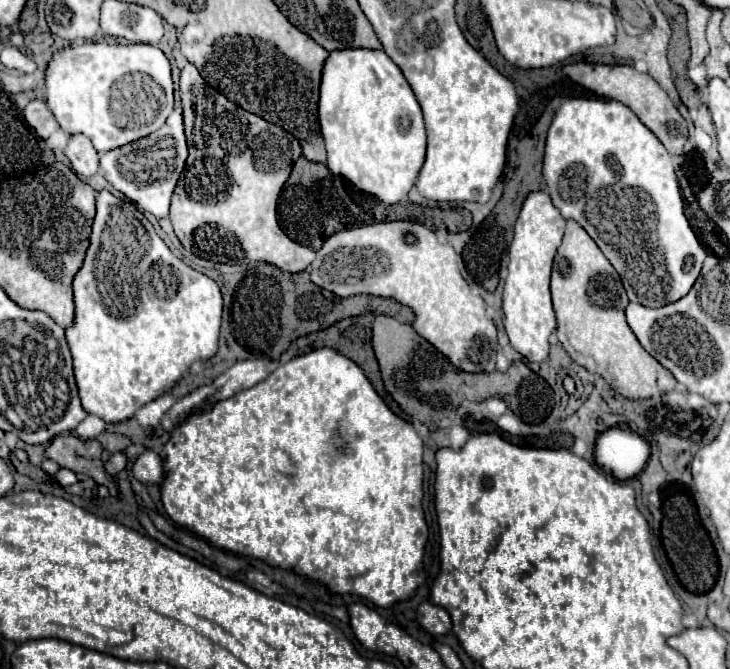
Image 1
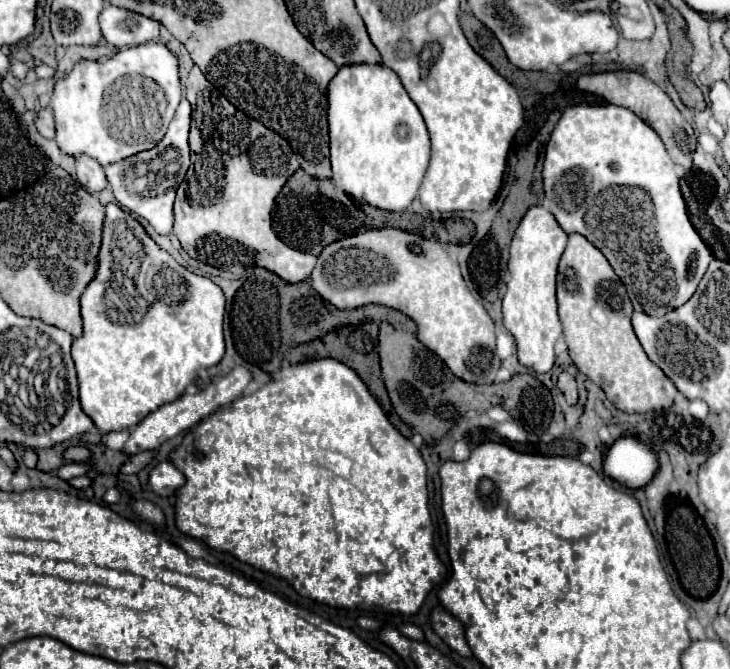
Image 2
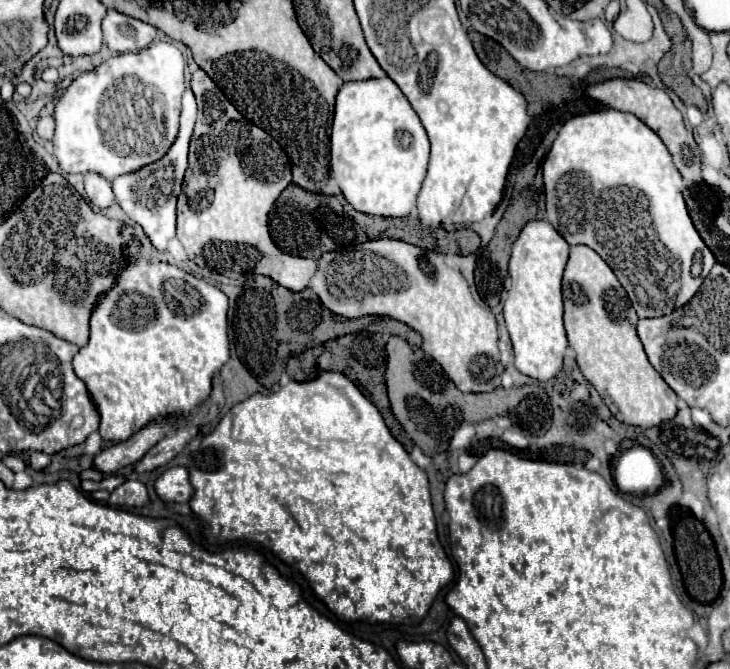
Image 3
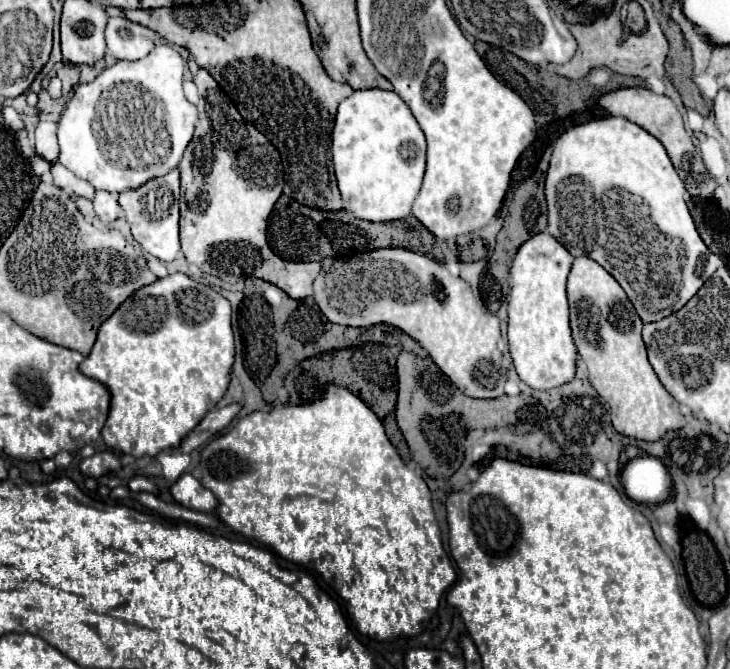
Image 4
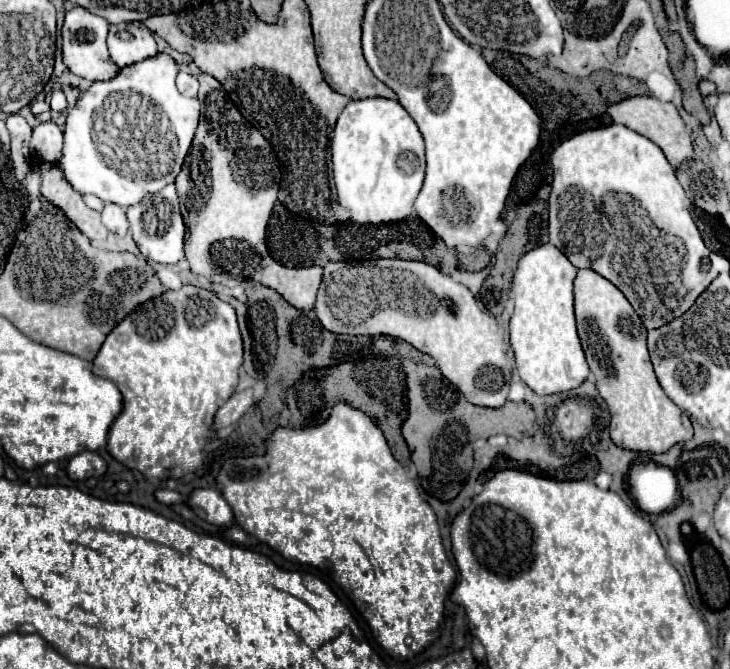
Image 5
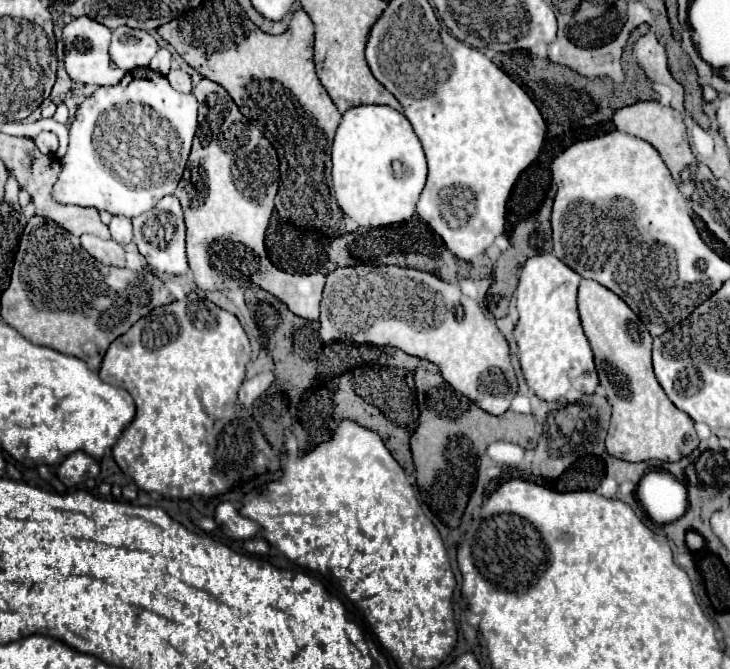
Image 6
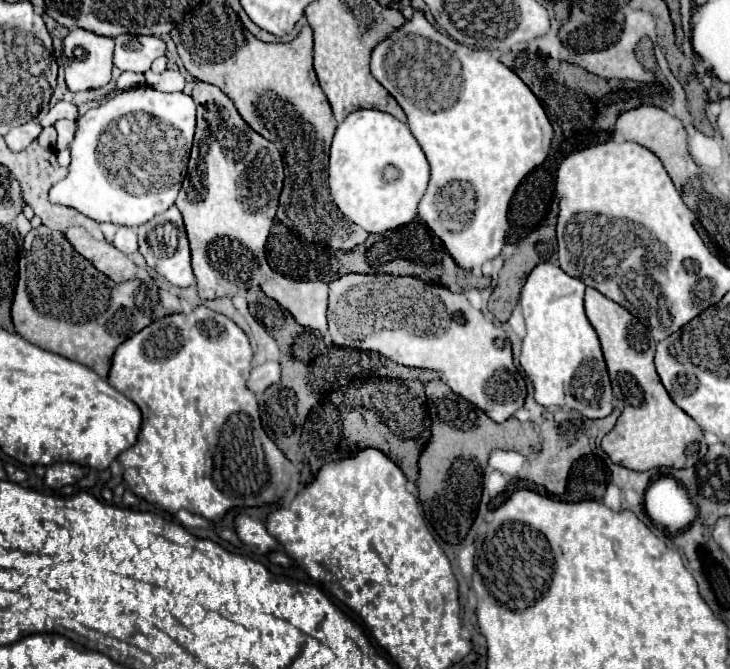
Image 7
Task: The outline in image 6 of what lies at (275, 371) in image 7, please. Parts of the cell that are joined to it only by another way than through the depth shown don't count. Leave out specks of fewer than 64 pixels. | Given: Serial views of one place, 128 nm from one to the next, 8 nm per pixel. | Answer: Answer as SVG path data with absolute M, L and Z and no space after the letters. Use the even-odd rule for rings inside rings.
M264 372L246 380L238 392L238 404L242 408L252 408L252 404L266 392L266 388L272 382L274 382L274 372Z

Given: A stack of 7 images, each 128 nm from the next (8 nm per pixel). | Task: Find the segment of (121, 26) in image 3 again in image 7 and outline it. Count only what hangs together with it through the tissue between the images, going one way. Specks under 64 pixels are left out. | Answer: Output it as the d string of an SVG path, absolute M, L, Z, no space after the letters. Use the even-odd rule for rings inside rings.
M120 34L116 36L114 66L120 70L144 74L150 64L162 54L166 54L166 44L156 36Z

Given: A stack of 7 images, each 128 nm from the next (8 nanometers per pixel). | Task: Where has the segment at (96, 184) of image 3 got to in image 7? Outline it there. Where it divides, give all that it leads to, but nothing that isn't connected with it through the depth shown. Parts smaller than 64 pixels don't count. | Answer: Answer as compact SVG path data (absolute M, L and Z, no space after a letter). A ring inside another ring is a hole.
M120 226L116 230L116 236L114 236L114 246L118 250L122 250L124 254L132 254L138 250L138 244L136 244L136 236L134 236L136 228L128 228L128 226Z

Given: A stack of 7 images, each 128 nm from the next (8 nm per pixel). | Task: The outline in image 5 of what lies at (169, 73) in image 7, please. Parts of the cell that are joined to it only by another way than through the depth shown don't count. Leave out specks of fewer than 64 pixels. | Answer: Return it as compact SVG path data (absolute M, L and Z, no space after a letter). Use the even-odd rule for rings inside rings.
M180 72L178 74L178 90L184 94L193 95L194 98L198 96L199 83L198 80L186 72Z

